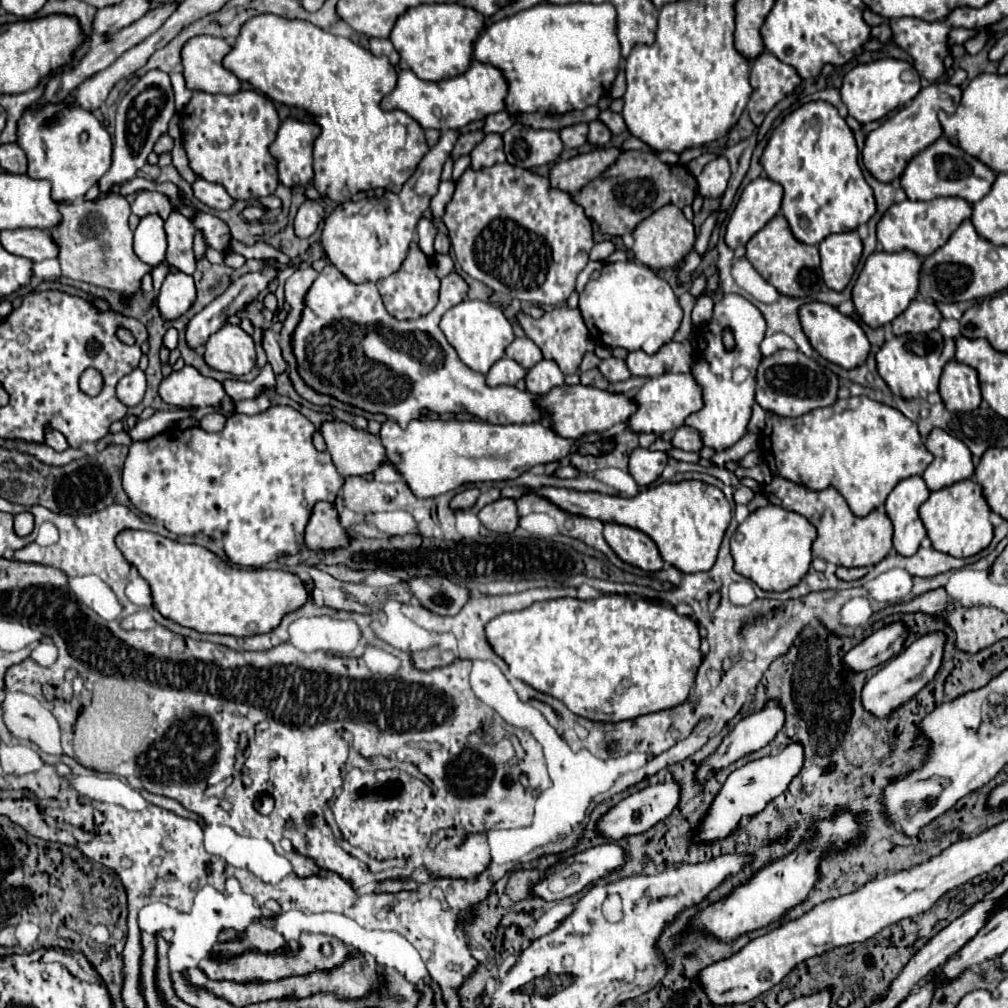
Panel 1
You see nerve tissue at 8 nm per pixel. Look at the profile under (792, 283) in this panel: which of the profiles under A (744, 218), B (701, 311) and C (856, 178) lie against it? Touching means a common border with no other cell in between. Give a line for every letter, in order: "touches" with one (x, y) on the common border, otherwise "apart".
A: touches (762, 227)
B: apart
C: touches (792, 231)

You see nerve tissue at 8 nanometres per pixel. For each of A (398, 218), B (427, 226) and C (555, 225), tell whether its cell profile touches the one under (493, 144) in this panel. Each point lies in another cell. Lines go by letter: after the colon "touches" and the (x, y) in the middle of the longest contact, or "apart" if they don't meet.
A: apart
B: apart
C: touches (487, 166)

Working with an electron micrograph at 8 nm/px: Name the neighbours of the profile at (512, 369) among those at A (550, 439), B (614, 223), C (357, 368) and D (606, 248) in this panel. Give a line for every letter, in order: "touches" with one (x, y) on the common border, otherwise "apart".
A: apart
B: apart
C: touches (497, 384)
D: apart

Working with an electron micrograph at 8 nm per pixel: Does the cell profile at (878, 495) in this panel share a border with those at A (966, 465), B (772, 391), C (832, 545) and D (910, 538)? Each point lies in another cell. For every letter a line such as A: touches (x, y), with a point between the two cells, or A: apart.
A: touches (930, 454)
B: touches (804, 413)
C: touches (825, 488)
D: touches (898, 482)

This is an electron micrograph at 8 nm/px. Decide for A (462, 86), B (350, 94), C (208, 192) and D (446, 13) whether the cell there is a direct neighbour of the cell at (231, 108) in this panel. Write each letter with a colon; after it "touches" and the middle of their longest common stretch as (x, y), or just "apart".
A: apart
B: touches (265, 95)
C: touches (218, 184)
D: apart

